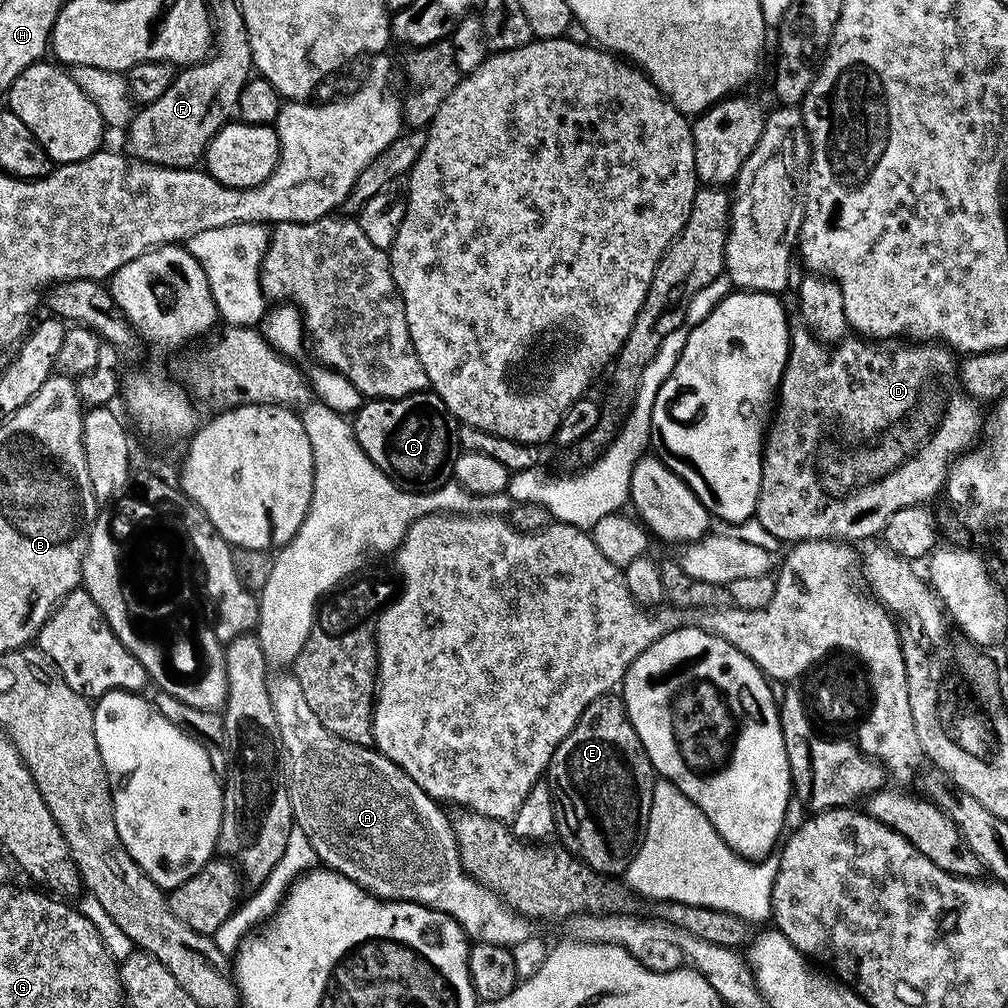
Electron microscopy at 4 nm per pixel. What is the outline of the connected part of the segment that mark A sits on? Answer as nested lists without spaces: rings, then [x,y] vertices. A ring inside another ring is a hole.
[[[295,674],[273,675],[268,689],[270,690],[270,706],[274,706],[274,718],[278,722],[278,730],[280,731],[280,751],[284,758],[284,767],[288,778],[288,797],[290,798],[292,818],[295,827],[300,828],[302,834],[306,834],[306,838],[310,838],[310,846],[314,846],[317,861],[323,867],[350,878],[358,886],[371,892],[373,896],[379,896],[381,900],[405,900],[444,912],[450,918],[454,918],[454,922],[458,922],[460,929],[472,942],[496,943],[498,946],[511,949],[512,945],[523,942],[526,938],[534,935],[533,921],[529,920],[527,916],[520,916],[514,909],[507,907],[496,893],[491,892],[486,885],[479,884],[462,866],[460,847],[456,844],[456,835],[452,833],[450,816],[443,812],[445,809],[437,801],[426,794],[426,790],[422,790],[422,786],[418,786],[418,782],[414,782],[414,778],[410,778],[410,774],[406,774],[398,765],[390,762],[390,758],[386,758],[381,752],[376,751],[375,747],[351,744],[330,734],[330,730],[326,730],[326,726],[322,726],[322,722],[318,722],[318,718],[314,718],[314,710],[310,710],[306,698],[302,695],[302,686],[298,686],[298,678]]]

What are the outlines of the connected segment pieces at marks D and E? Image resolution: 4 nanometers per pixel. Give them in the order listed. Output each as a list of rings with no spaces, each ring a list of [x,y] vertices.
[[[803,326],[793,327],[790,332],[790,339],[788,341],[788,361],[785,364],[785,370],[780,379],[780,386],[778,395],[774,401],[774,411],[770,417],[770,423],[766,429],[766,439],[762,444],[762,455],[764,461],[762,462],[762,482],[758,490],[758,502],[756,503],[756,510],[754,513],[755,523],[760,523],[770,535],[776,540],[788,540],[787,542],[799,542],[801,540],[842,540],[845,542],[857,542],[856,540],[868,540],[871,536],[879,537],[884,531],[886,522],[890,522],[890,514],[894,514],[894,510],[902,510],[911,504],[924,504],[925,502],[932,502],[936,495],[943,493],[946,488],[946,481],[948,478],[948,470],[953,460],[961,455],[966,449],[969,449],[973,442],[972,439],[979,437],[982,432],[982,416],[980,420],[981,405],[973,400],[963,387],[957,386],[954,383],[954,373],[957,371],[958,364],[954,359],[952,361],[953,353],[949,351],[943,343],[940,342],[900,342],[895,346],[881,346],[879,343],[873,342],[867,338],[845,338],[835,346],[825,346],[821,341],[817,340],[807,328]]]
[[[609,694],[594,698],[594,702],[590,702],[590,706],[586,706],[586,710],[582,710],[574,730],[570,730],[570,734],[566,734],[566,738],[562,738],[562,742],[554,750],[552,761],[548,763],[546,779],[552,789],[554,806],[556,807],[556,832],[558,837],[560,836],[559,843],[567,848],[576,859],[583,860],[592,869],[593,873],[603,874],[605,877],[612,876],[615,872],[623,873],[628,865],[631,864],[633,856],[636,855],[642,843],[642,837],[645,835],[650,806],[652,805],[652,791],[658,777],[652,770],[650,758],[646,754],[646,750],[630,722],[630,718],[626,714],[626,706],[619,695]]]

